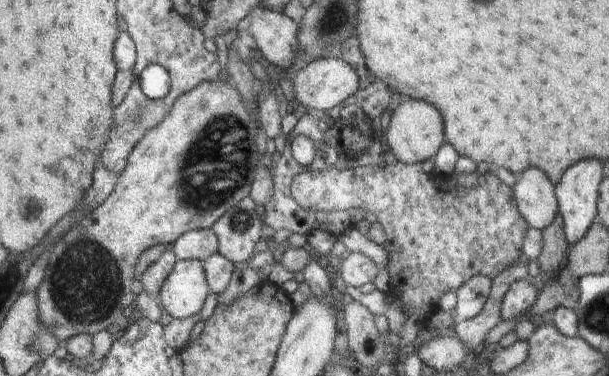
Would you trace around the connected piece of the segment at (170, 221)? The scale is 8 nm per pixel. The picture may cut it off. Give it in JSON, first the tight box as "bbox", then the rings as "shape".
{"bbox":[35,77,259,345],"shape":[[[224,77],[217,82],[205,80],[191,92],[181,94],[165,120],[145,132],[132,150],[107,202],[97,206],[93,212],[90,210],[89,216],[67,230],[53,248],[45,276],[35,291],[35,298],[43,326],[51,330],[62,345],[77,334],[93,336],[113,322],[125,320],[136,300],[137,293],[133,291],[135,266],[144,250],[161,243],[171,245],[190,230],[211,229],[213,223],[231,206],[249,197],[259,165],[256,147],[259,128],[243,106],[241,94],[227,81]]]}

